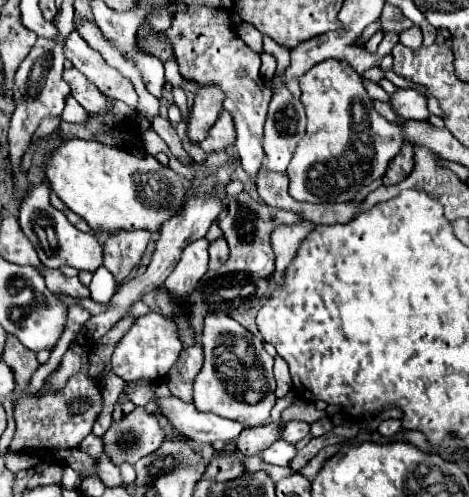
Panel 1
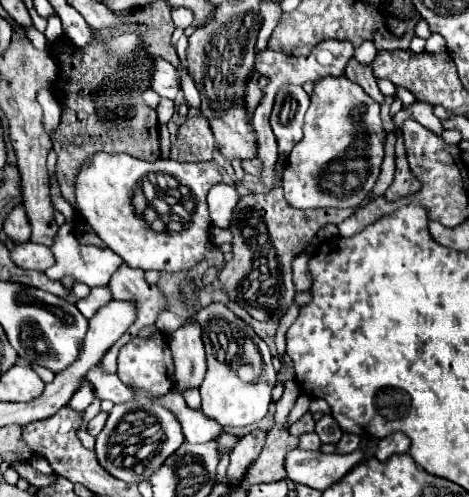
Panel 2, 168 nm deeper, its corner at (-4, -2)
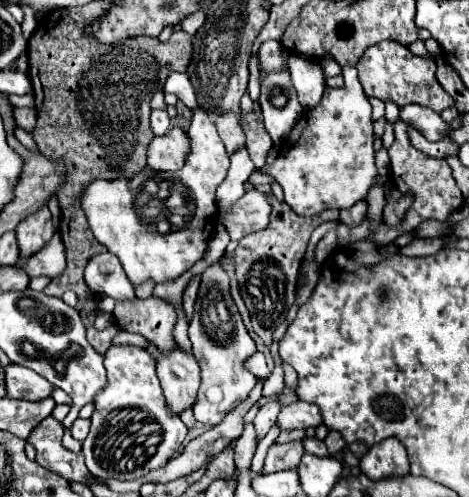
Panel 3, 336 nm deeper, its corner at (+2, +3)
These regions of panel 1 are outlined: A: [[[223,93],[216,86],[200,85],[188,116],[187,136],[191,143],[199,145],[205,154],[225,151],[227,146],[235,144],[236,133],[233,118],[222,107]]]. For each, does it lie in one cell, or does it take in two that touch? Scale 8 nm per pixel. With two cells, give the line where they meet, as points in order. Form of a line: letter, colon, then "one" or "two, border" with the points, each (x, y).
A: two, border (222, 108), (217, 115), (216, 121), (199, 145)

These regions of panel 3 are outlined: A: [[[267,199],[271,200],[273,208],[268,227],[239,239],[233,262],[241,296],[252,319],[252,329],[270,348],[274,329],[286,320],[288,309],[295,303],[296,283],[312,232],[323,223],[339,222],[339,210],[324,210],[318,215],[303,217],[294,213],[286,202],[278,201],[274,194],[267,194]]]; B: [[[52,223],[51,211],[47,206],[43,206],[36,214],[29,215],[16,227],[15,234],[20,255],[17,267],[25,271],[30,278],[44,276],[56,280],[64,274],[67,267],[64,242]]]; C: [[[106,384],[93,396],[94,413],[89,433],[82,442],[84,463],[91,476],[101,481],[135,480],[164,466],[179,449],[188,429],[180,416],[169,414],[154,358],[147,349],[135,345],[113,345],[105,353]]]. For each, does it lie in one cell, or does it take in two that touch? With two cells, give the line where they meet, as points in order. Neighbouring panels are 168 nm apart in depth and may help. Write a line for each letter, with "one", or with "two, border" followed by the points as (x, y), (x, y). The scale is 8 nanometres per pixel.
A: one
B: two, border (55, 231), (41, 249), (20, 261)
C: one

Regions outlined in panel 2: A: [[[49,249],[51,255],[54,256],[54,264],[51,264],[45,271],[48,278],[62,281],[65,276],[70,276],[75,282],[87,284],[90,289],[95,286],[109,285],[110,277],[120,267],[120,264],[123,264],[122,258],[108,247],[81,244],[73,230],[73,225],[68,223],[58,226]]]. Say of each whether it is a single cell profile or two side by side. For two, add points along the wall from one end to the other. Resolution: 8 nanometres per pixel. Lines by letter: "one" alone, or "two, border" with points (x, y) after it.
A: one

